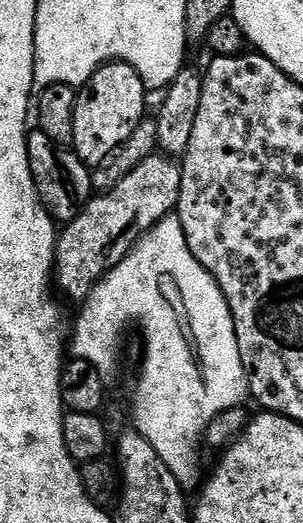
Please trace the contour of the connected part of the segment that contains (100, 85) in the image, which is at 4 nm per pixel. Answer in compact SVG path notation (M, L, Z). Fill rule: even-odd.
M109 61L91 76L78 90L75 98L75 114L73 115L73 152L88 167L94 167L109 155L129 135L133 135L133 127L144 120L143 108L147 105L149 90L144 85L141 75L133 71L124 61Z

